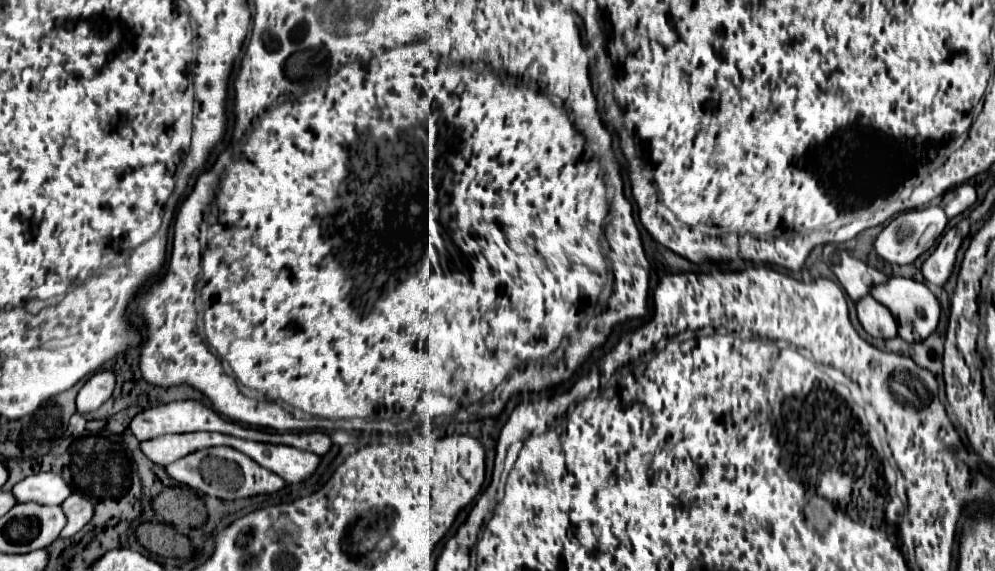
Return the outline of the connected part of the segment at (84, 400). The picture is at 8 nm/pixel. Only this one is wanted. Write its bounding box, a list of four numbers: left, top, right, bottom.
[77,370,115,414]

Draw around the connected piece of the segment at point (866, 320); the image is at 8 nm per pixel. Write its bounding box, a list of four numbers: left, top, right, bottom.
[855,296,897,338]

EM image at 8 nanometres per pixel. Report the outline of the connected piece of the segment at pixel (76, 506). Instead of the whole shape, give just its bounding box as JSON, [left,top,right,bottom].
[61,494,93,538]

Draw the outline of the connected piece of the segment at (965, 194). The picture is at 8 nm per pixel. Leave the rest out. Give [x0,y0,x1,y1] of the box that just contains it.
[939,184,977,218]

